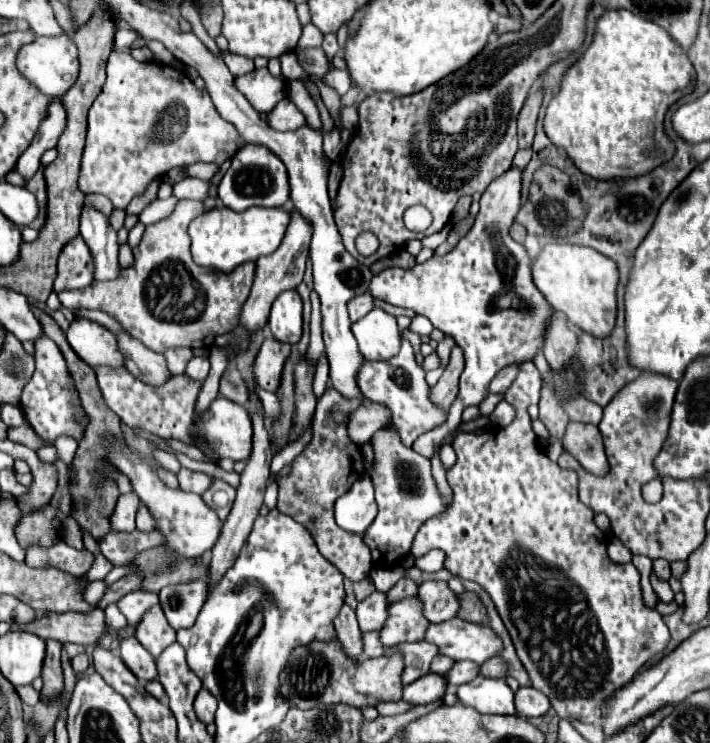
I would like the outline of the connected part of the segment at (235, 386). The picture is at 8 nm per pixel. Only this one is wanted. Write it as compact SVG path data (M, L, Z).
M236 366L226 368L226 372L220 378L220 396L244 406L248 402L248 388Z

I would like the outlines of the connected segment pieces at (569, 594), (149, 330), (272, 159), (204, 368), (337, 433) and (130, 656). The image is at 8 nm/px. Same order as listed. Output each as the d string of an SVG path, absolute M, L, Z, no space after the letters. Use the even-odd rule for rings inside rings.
M522 362L520 364L520 374L518 378L512 382L512 388L508 388L504 392L504 398L516 406L516 420L506 426L506 428L496 428L496 432L484 432L484 434L458 434L454 440L454 450L456 450L456 464L450 468L450 472L446 472L448 484L454 492L454 502L448 508L448 512L428 520L416 534L414 544L412 544L412 556L420 558L426 552L440 548L446 552L446 568L454 574L460 576L464 580L474 580L478 582L494 600L498 614L502 616L520 662L524 664L524 668L530 674L532 686L538 688L540 692L544 692L552 704L552 708L556 710L556 714L560 718L566 718L570 722L580 720L580 722L596 722L600 718L600 712L604 710L604 704L608 702L608 696L612 696L612 692L620 690L624 684L628 684L636 672L648 662L652 660L656 654L660 654L668 642L670 642L670 630L664 624L662 616L656 610L650 610L644 606L642 602L642 592L640 592L640 574L634 568L634 564L616 564L608 558L606 554L606 534L602 530L598 530L598 526L594 524L594 512L586 506L580 504L578 500L578 476L574 470L564 470L560 468L556 462L552 462L540 448L536 442L536 434L530 426L530 416L528 416L528 406L530 404L538 404L540 398L540 388L542 388L542 378L538 368L534 366L534 362Z
M180 200L172 216L146 226L140 244L132 250L134 264L130 268L122 268L116 280L94 280L88 288L60 292L58 298L62 306L68 310L86 308L106 312L118 320L132 338L138 338L154 352L176 346L210 348L214 344L212 336L222 336L238 326L240 308L250 294L256 264L242 264L228 274L194 264L186 230L202 212L202 202Z
M244 144L234 154L232 164L218 186L218 196L224 202L224 206L236 212L242 212L244 208L250 206L276 206L276 208L286 206L290 200L290 188L284 162L274 152L268 152L268 148Z
M196 356L188 362L188 368L186 368L186 374L194 380L204 380L208 376L208 370L210 370L210 362L206 356Z
M328 388L316 404L314 412L314 436L304 452L292 462L292 474L288 478L278 478L280 492L276 508L282 514L292 516L296 522L304 524L318 544L318 550L330 560L348 580L362 580L374 565L371 551L363 536L342 530L334 519L334 502L350 490L350 486L364 474L362 454L356 444L348 438L348 414L360 406L358 400L346 400L334 388ZM356 466L356 478L352 478Z
M134 636L120 642L120 656L140 682L150 682L150 680L158 678L156 662L154 662L152 654L148 650L144 650L144 646Z

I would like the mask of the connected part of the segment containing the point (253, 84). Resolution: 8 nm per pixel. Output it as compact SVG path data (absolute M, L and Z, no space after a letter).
M268 68L252 70L236 78L236 88L256 108L256 112L270 112L282 98L286 98L288 84L282 76L272 76Z

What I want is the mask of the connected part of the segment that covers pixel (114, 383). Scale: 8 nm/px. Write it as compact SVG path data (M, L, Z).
M108 366L96 368L96 378L106 404L120 416L122 422L126 422L126 426L140 428L160 438L176 438L190 444L190 426L194 420L196 398L202 388L202 382L192 384L192 380L188 380L188 376L184 374L172 375L164 386L154 388L134 378L126 368L108 368Z

